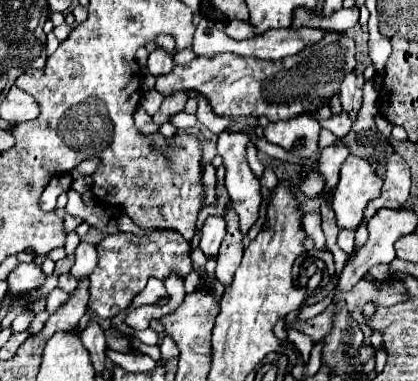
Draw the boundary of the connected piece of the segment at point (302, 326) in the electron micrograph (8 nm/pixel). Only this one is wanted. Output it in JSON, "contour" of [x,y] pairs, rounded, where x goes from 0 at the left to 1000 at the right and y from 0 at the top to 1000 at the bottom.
{"contour":[[[797,790],[773,822],[763,822],[758,832],[739,837],[739,843],[706,843],[701,858],[715,864],[720,874],[739,879],[749,895],[773,895],[773,885],[782,885],[782,874],[792,874],[797,858],[797,822],[801,822],[801,801],[806,790]]]}

